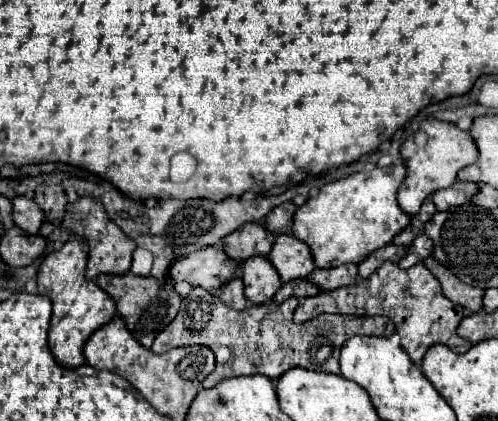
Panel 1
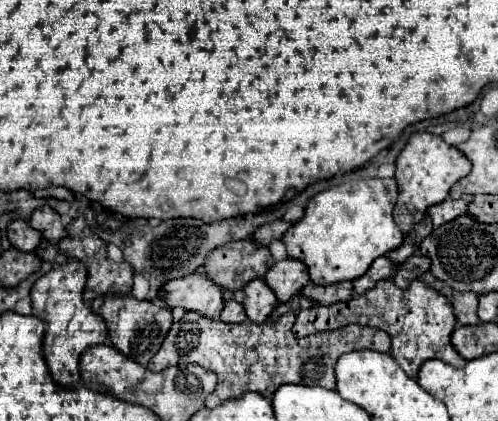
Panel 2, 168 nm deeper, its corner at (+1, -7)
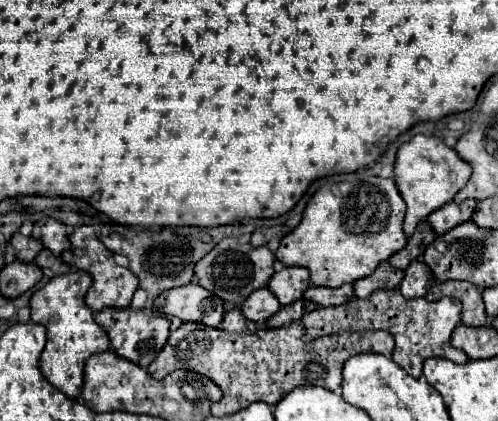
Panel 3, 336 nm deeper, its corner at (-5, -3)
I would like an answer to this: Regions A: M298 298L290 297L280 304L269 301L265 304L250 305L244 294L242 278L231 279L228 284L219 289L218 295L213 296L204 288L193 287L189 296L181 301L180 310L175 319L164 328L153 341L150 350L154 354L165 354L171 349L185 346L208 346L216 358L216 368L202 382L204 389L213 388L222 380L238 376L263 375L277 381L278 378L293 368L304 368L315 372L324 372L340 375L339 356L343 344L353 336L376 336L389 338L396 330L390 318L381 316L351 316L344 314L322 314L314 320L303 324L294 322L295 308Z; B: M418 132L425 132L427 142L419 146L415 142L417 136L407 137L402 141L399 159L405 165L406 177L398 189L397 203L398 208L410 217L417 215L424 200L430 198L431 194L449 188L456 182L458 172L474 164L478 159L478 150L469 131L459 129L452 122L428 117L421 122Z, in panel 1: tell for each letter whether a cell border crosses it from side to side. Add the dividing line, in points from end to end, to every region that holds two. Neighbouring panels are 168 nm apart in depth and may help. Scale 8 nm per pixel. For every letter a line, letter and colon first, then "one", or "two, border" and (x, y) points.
A: two, border (218, 295), (226, 305), (236, 310), (242, 310), (249, 304)
B: one

